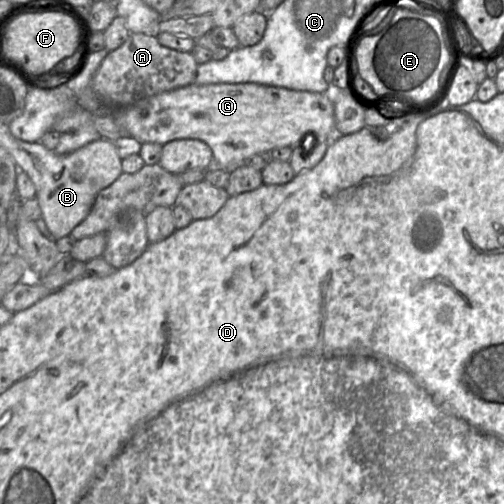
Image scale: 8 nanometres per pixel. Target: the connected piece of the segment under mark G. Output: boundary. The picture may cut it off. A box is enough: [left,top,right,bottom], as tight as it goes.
[112,83,336,171]

